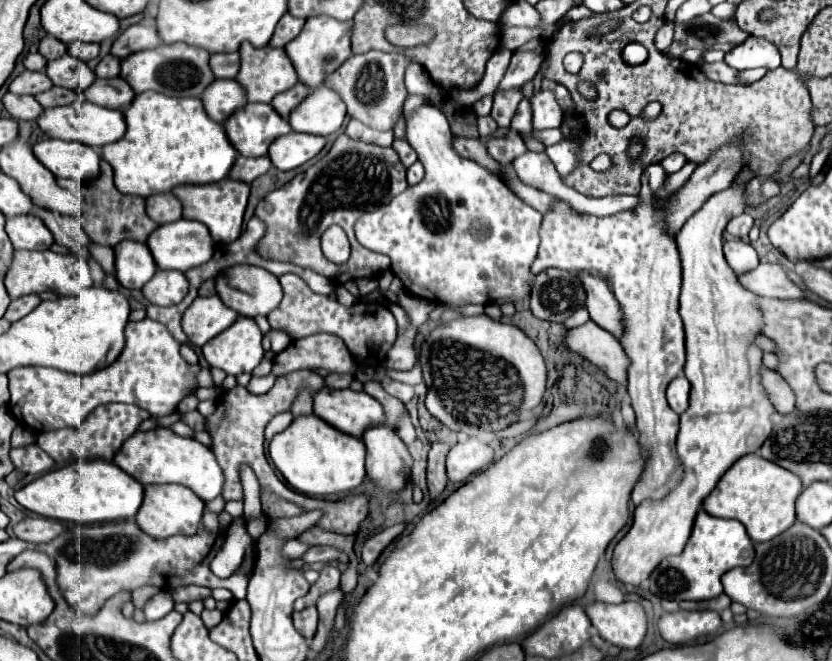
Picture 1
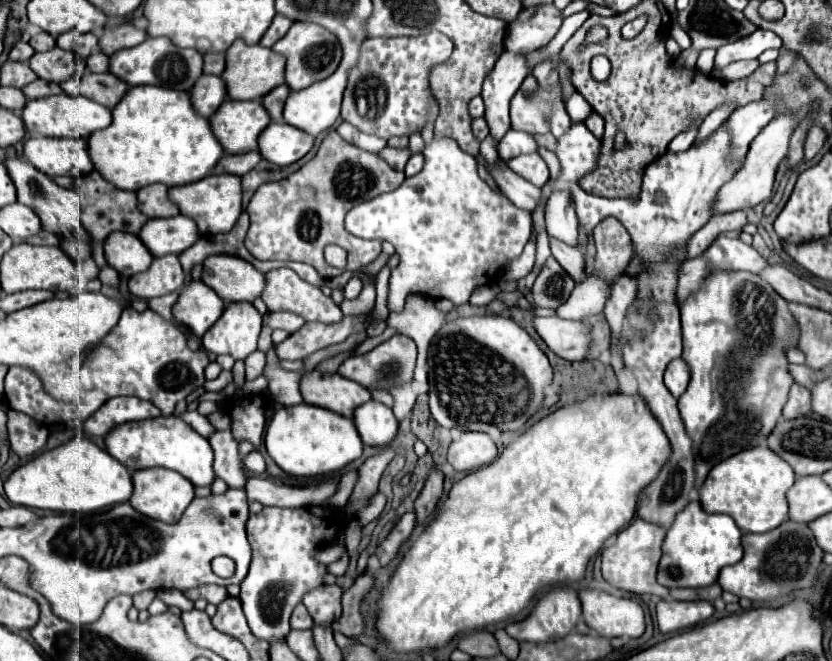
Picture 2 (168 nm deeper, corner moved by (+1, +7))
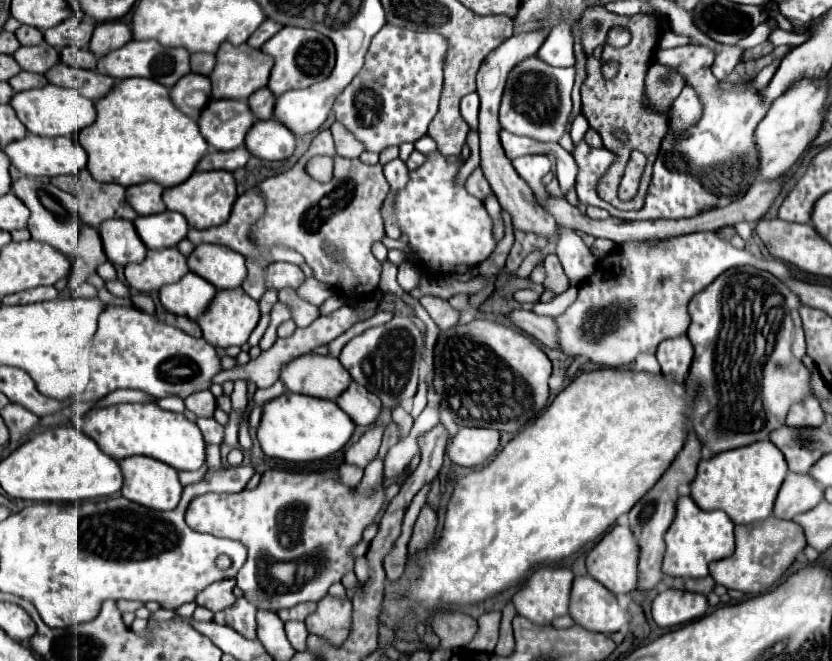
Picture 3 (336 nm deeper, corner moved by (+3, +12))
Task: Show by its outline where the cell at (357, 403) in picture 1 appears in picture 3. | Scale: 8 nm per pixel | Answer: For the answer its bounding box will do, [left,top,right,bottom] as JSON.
[280,352,352,400]

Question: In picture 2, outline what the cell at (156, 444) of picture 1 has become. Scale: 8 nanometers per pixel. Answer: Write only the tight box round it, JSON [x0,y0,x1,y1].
[106,415,216,487]

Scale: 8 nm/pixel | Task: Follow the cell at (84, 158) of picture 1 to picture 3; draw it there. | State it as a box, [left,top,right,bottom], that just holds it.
[2,134,86,176]

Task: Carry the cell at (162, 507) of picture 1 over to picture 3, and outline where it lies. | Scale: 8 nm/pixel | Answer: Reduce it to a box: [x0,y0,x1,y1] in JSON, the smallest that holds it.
[118,456,182,510]

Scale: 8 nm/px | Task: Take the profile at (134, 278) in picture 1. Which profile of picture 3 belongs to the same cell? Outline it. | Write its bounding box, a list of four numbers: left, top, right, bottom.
[98,220,146,264]

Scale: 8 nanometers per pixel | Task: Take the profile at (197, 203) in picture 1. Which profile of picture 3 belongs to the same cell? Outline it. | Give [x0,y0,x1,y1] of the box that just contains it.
[164,170,238,230]

